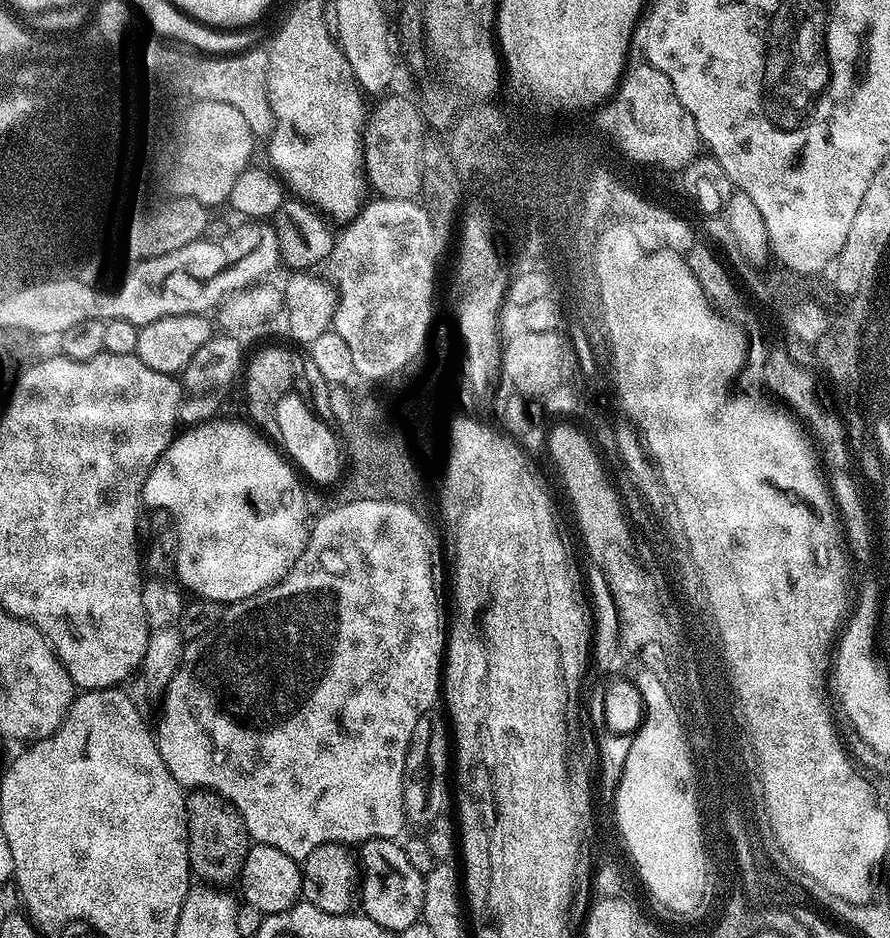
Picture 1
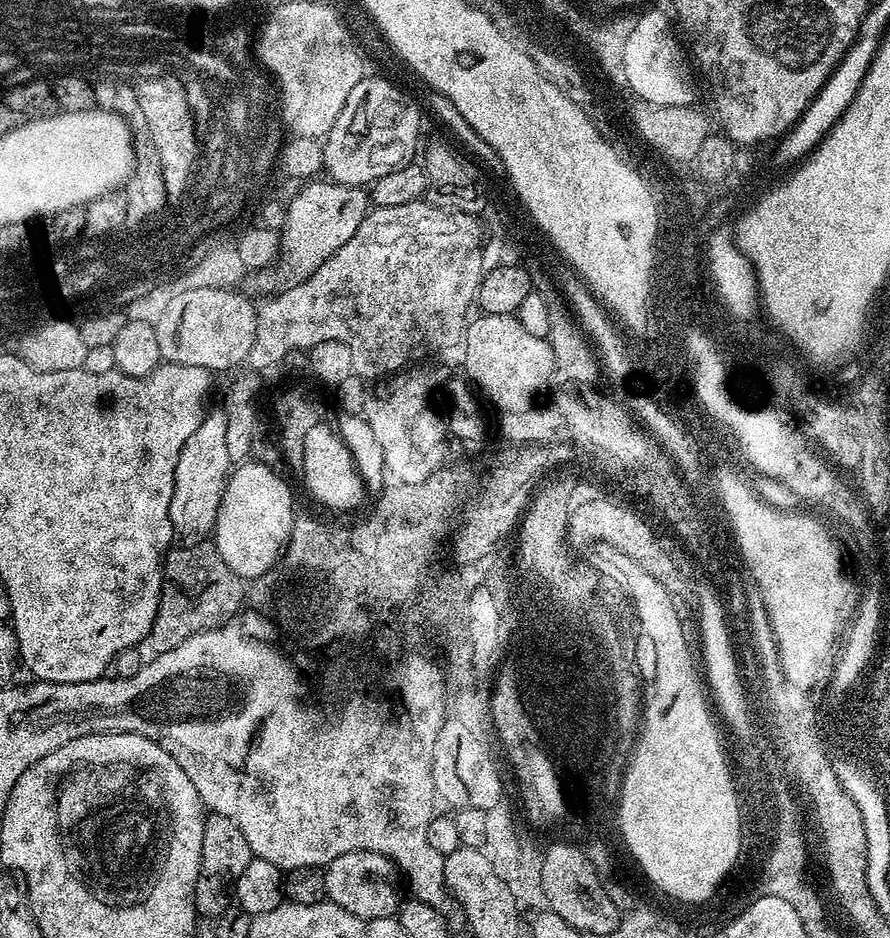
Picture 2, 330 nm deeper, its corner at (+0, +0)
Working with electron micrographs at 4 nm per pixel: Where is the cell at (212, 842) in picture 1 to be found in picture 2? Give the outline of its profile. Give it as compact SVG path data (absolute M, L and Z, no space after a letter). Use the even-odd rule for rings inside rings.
M213 812L205 815L202 830L202 862L200 877L196 883L196 911L201 917L215 918L221 916L234 904L234 889L242 870L253 859L250 842L246 842L242 830L230 822L230 818L222 818L222 814Z

